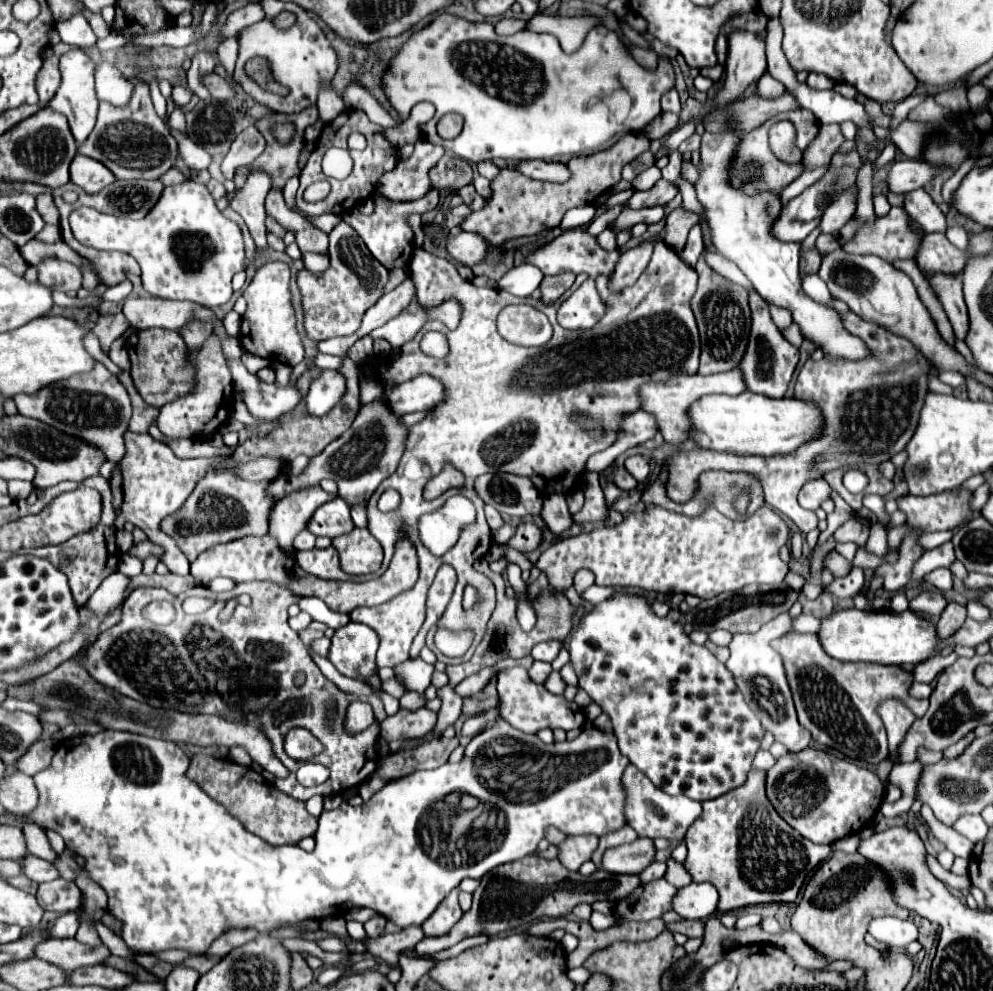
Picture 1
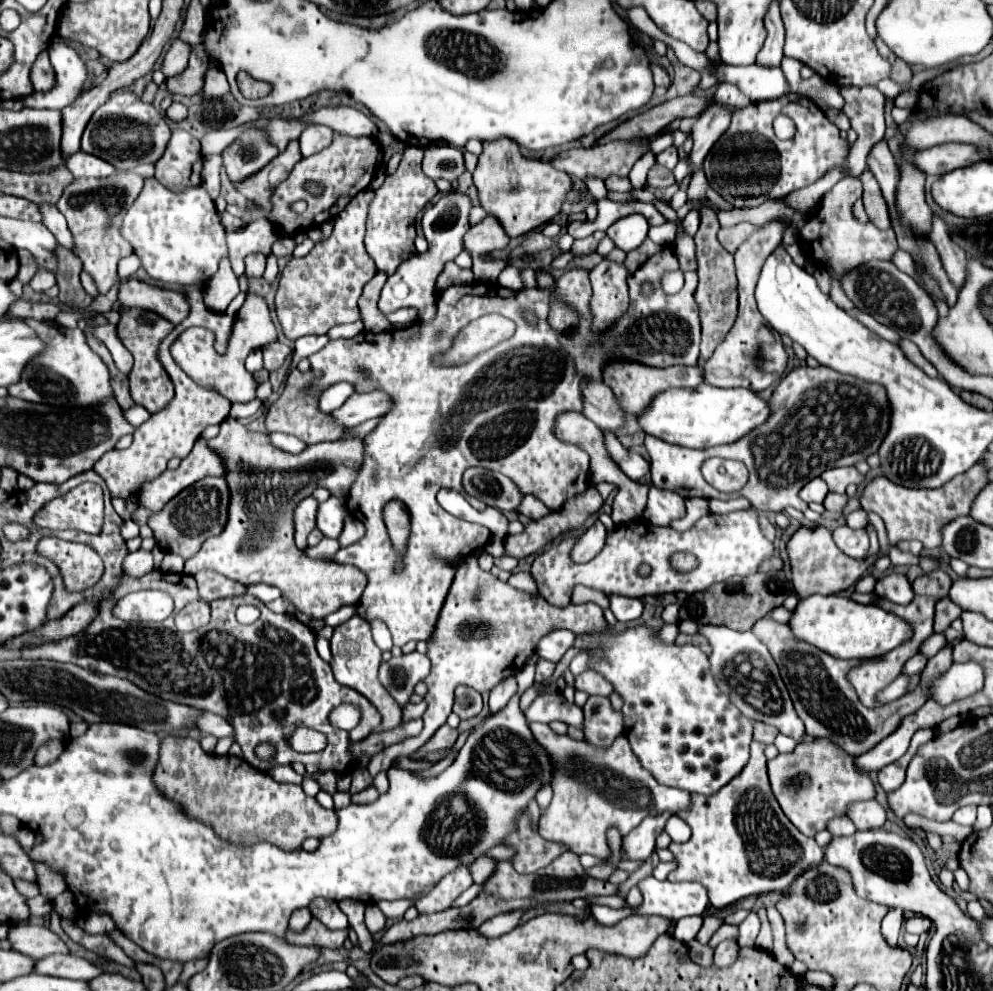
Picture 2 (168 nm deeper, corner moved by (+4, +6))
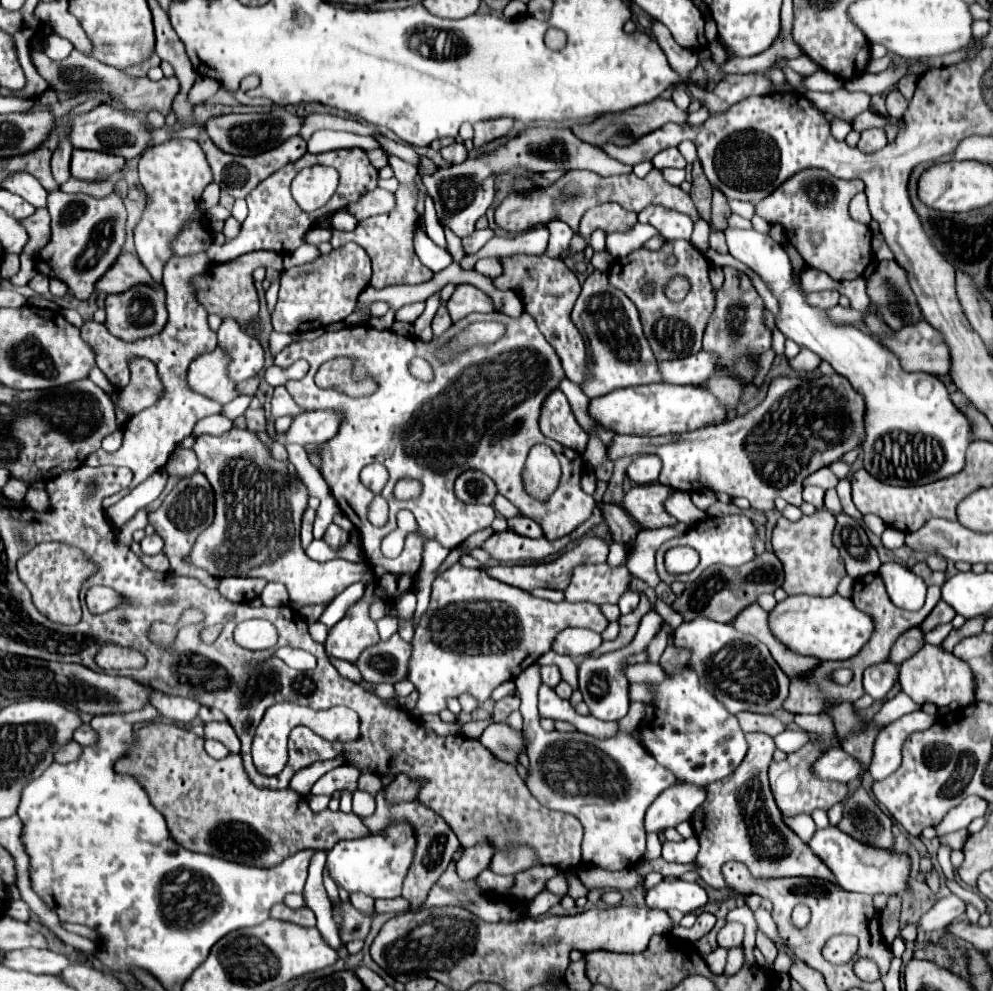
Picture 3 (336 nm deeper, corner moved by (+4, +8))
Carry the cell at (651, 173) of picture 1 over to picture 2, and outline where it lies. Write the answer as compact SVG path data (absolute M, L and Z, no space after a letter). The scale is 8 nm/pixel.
M658 163L648 173L648 187L668 187L674 183L676 183L676 179L674 179L672 171L668 171L666 167L662 167Z

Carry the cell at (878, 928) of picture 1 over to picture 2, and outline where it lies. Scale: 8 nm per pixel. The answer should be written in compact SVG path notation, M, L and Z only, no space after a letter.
M914 915L914 919L910 919L908 923L906 923L906 931L910 931L910 933L924 933L924 931L928 931L932 927L932 919L928 919L928 917L922 917L922 915Z

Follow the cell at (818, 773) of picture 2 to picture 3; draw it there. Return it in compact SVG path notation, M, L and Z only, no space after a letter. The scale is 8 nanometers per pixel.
M826 713L796 715L794 723L798 723L804 731L816 733L816 739L810 739L802 749L798 749L796 753L790 753L784 761L772 761L772 765L770 765L770 787L776 797L776 805L780 807L780 811L786 817L794 817L800 813L810 815L814 809L828 811L832 805L836 805L848 797L848 785L842 785L838 781L822 781L820 777L814 777L814 769L812 769L814 761L822 753L826 753L832 747L838 747L832 719Z

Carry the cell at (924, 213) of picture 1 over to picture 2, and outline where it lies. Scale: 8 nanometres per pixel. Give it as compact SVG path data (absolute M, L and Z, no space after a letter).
M934 217L930 241L934 243L942 259L942 267L948 273L950 283L956 289L962 289L962 285L966 283L966 255L962 255L962 249L954 247L954 241L950 239L950 231L946 231L946 223L942 223L942 219L938 217Z

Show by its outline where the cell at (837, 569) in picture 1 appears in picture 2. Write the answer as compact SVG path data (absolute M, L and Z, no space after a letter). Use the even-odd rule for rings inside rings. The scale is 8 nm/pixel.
M822 525L800 527L798 531L794 531L794 535L786 543L786 553L790 559L792 585L794 585L794 593L798 599L810 597L814 593L820 593L820 595L842 593L842 591L850 589L874 563L874 557L868 557L866 561L858 561L858 559L850 559L848 555L844 555L834 545L832 531ZM804 589L806 589L806 595L804 595Z

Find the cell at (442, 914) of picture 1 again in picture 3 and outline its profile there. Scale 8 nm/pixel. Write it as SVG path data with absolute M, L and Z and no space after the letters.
M476 845L466 849L462 859L456 863L456 873L462 881L474 881L490 863L494 849L490 845Z

